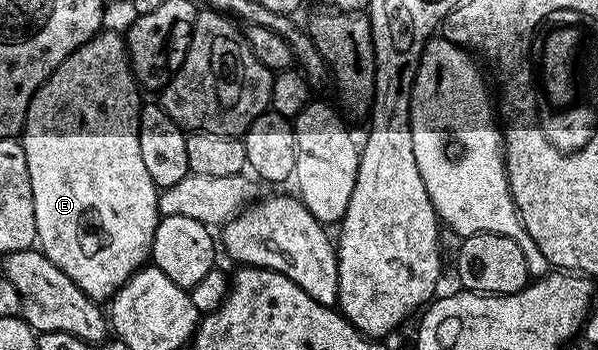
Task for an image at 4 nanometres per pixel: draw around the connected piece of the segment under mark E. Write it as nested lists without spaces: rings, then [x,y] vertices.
[[[109,28],[103,29],[94,35],[90,41],[85,42],[76,52],[72,52],[50,74],[50,79],[34,93],[30,107],[26,113],[26,124],[22,127],[21,144],[24,156],[28,160],[28,176],[32,180],[32,200],[36,212],[37,245],[44,256],[80,288],[80,292],[87,294],[91,300],[102,304],[114,297],[122,285],[129,278],[147,265],[150,258],[150,249],[154,233],[158,227],[158,196],[159,187],[154,185],[152,176],[144,169],[144,159],[140,156],[140,140],[138,139],[138,102],[140,87],[135,79],[134,71],[130,68],[130,57],[126,54],[126,39],[121,33],[113,34]]]

